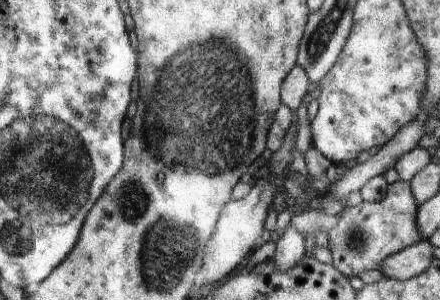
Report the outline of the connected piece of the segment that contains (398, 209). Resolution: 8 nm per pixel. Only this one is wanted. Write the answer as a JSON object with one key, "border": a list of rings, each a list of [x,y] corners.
{"border":[[[398,180],[390,184],[390,189],[379,202],[362,201],[357,206],[337,207],[338,221],[328,232],[328,249],[332,265],[347,278],[361,273],[375,271],[385,260],[409,245],[424,240],[416,225],[419,203],[412,193],[411,183]]]}

